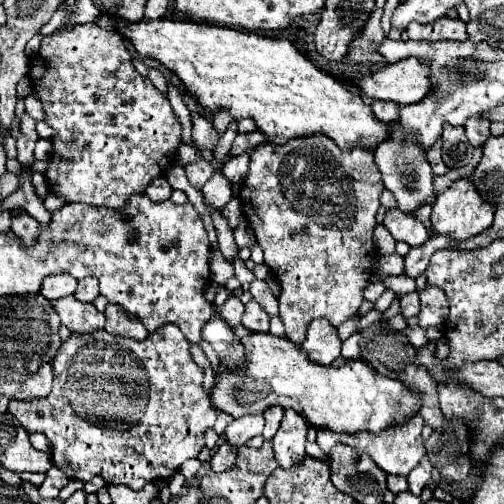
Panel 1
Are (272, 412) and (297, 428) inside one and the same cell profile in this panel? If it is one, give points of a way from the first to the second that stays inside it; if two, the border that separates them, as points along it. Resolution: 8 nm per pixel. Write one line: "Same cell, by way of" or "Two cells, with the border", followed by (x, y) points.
Two cells, with the border (272, 440), (273, 437), (275, 437), (275, 435), (277, 434), (277, 431), (279, 430), (285, 409)

